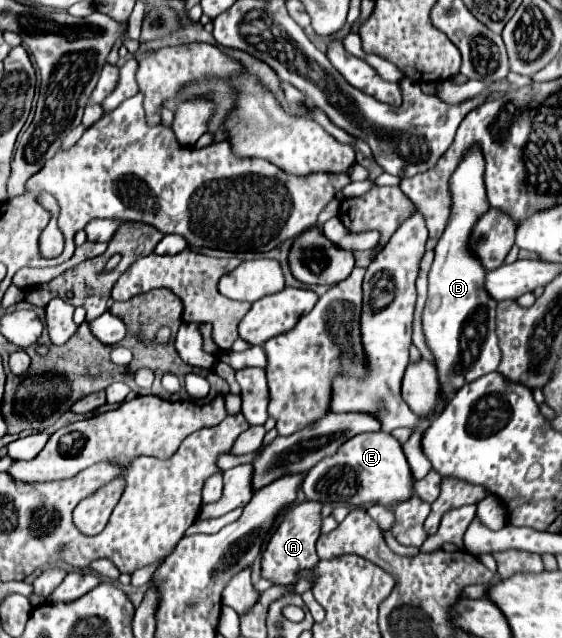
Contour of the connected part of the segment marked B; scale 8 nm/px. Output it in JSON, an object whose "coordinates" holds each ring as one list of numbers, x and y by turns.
{"coordinates":[[471,147,451,177,453,211,449,225,435,247,435,261,429,271,429,295,423,309,423,335,427,349,433,353,443,399,451,399,463,385,491,373,501,361,495,335,497,301,483,291,485,269,473,257,467,243,475,221,489,209,483,171,485,161,481,151]]}

